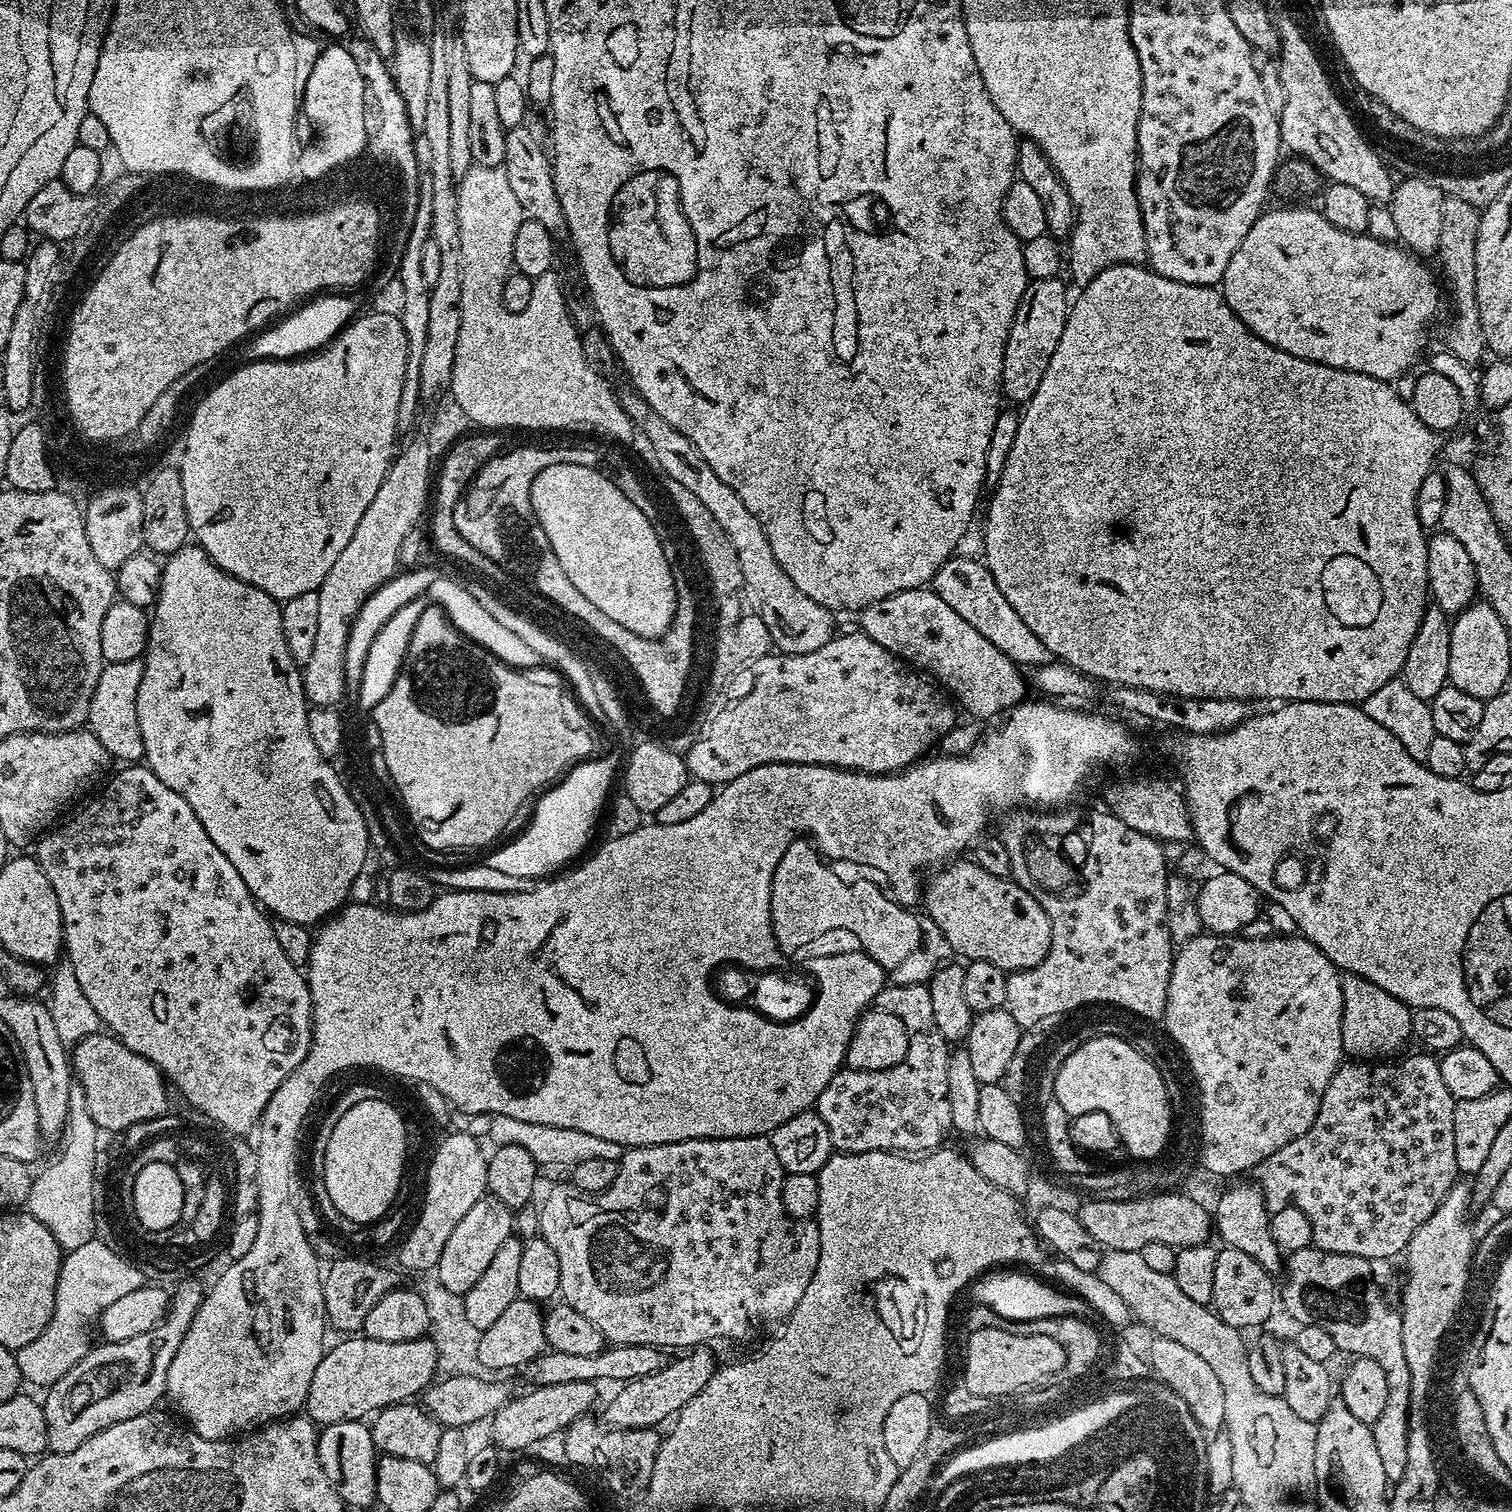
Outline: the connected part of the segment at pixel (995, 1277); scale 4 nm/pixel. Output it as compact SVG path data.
M1014 1268L993 1269L976 1277L968 1287L970 1300L982 1304L996 1314L1014 1321L1032 1321L1038 1318L1078 1316L1089 1317L1091 1308L1079 1296L1073 1296L1052 1285Z

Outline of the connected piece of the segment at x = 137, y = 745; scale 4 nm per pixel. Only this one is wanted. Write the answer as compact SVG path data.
M143 659L131 660L130 662L114 662L113 664L105 663L102 674L98 678L98 686L94 686L94 698L90 698L90 714L88 715L87 731L94 734L94 738L98 738L98 742L102 742L102 746L106 746L109 757L113 761L124 760L120 762L140 762L144 760L144 742L142 740L142 726L138 720L138 686L142 686L142 674L144 673Z

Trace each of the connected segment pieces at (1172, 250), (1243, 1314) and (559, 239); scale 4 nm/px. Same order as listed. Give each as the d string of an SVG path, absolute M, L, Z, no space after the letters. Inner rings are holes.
M1138 172L1136 197L1144 219L1147 267L1162 278L1209 286L1219 285L1223 281L1234 250L1242 246L1242 238L1250 234L1250 226L1254 226L1254 222L1266 208L1266 204L1236 204L1232 212L1224 212L1224 216L1220 216L1220 224L1216 224L1220 232L1216 232L1216 228L1212 228L1212 232L1188 232L1188 228L1184 228L1184 216L1188 216L1188 208L1184 208L1180 200L1176 200L1176 204L1144 204L1144 176ZM1176 216L1180 216L1180 228L1176 228Z
M1221 1247L1214 1262L1214 1294L1211 1307L1216 1315L1230 1326L1241 1330L1256 1328L1264 1324L1272 1316L1272 1311L1278 1308L1278 1284L1273 1273L1262 1270L1250 1254L1237 1248Z
M528 126L507 129L506 154L502 167L506 170L506 178L518 197L518 203L521 204L525 217L542 222L542 226L546 226L546 230L550 230L552 241L557 246L567 245L570 240L568 223L562 214L562 206L554 186L552 161L545 145L544 148L540 145L539 138L528 129Z

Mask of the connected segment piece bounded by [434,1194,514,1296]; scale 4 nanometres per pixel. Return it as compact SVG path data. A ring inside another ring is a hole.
M485 1194L478 1198L478 1202L470 1206L470 1211L464 1215L462 1222L458 1222L454 1230L450 1230L450 1238L446 1238L446 1246L442 1246L442 1258L438 1258L434 1269L435 1279L451 1293L465 1296L470 1286L474 1286L474 1282L482 1278L482 1273L486 1271L486 1266L490 1266L494 1254L498 1254L502 1242L513 1239L512 1216L513 1209L508 1208L506 1202L502 1202L497 1196Z

